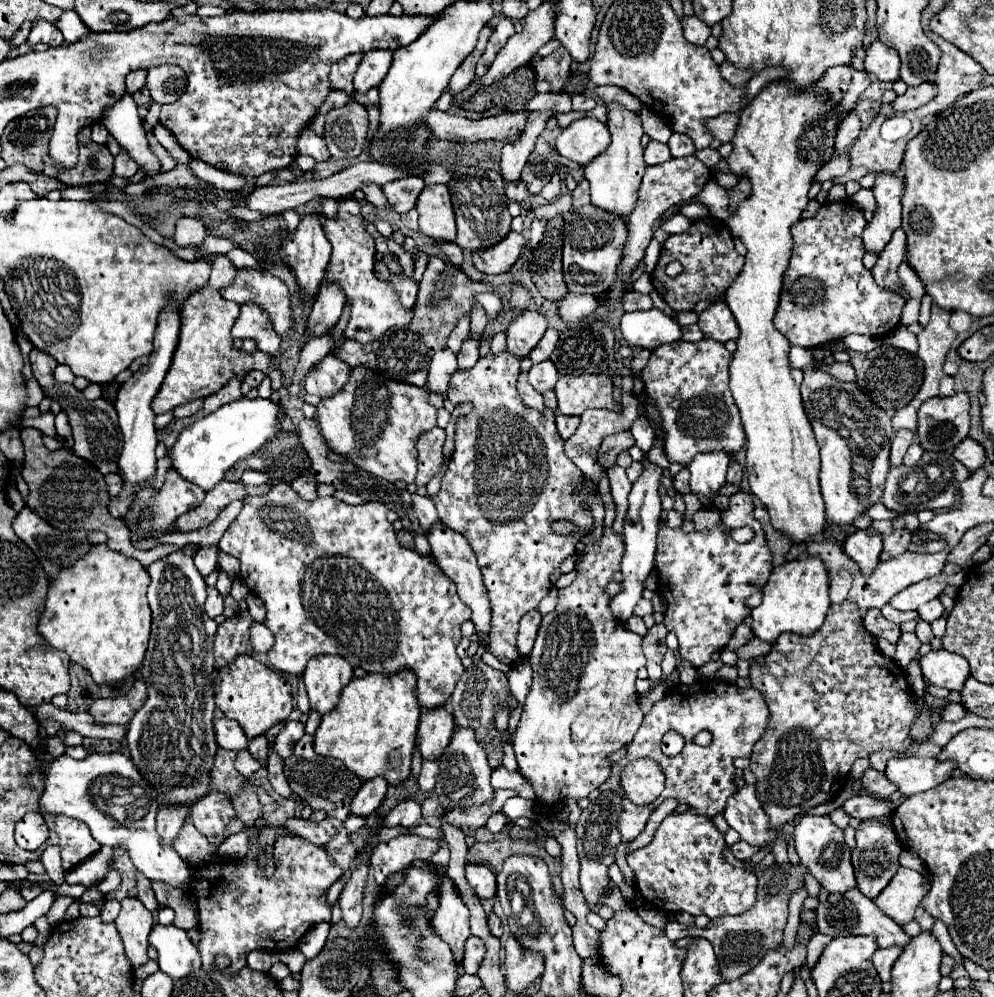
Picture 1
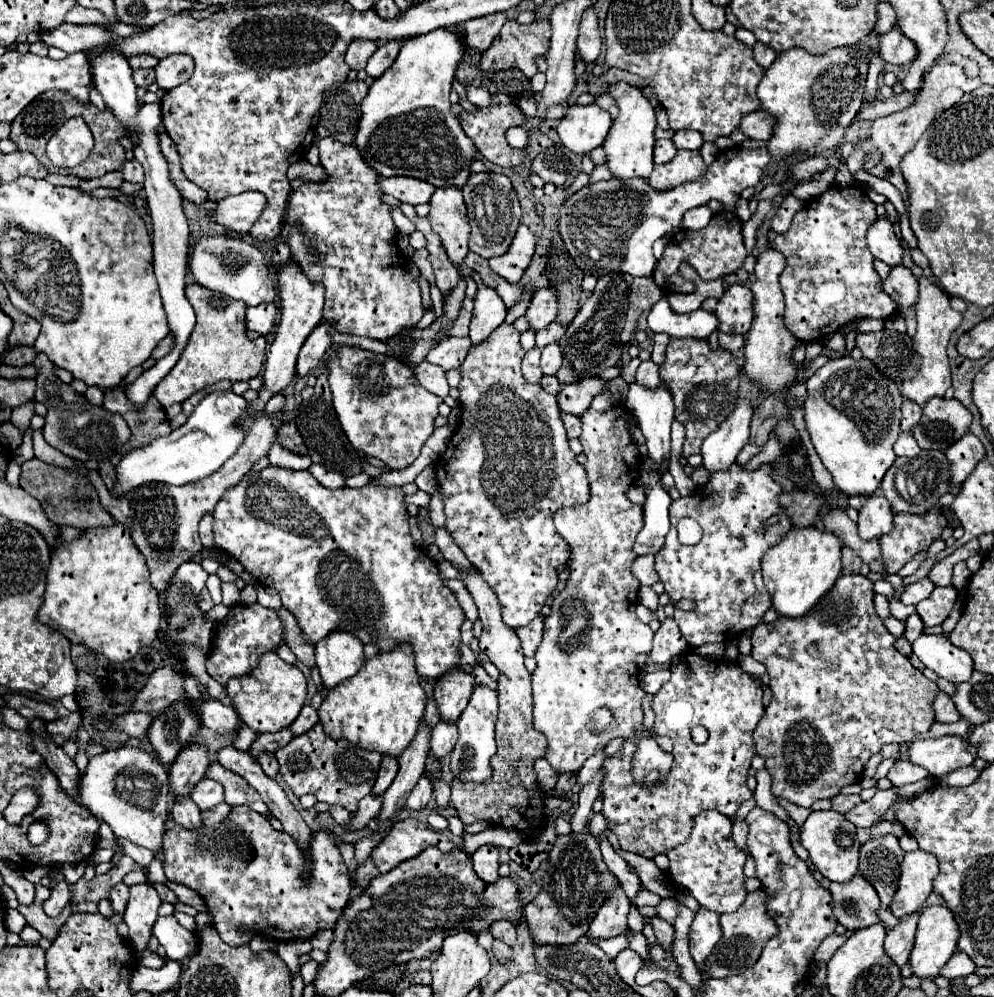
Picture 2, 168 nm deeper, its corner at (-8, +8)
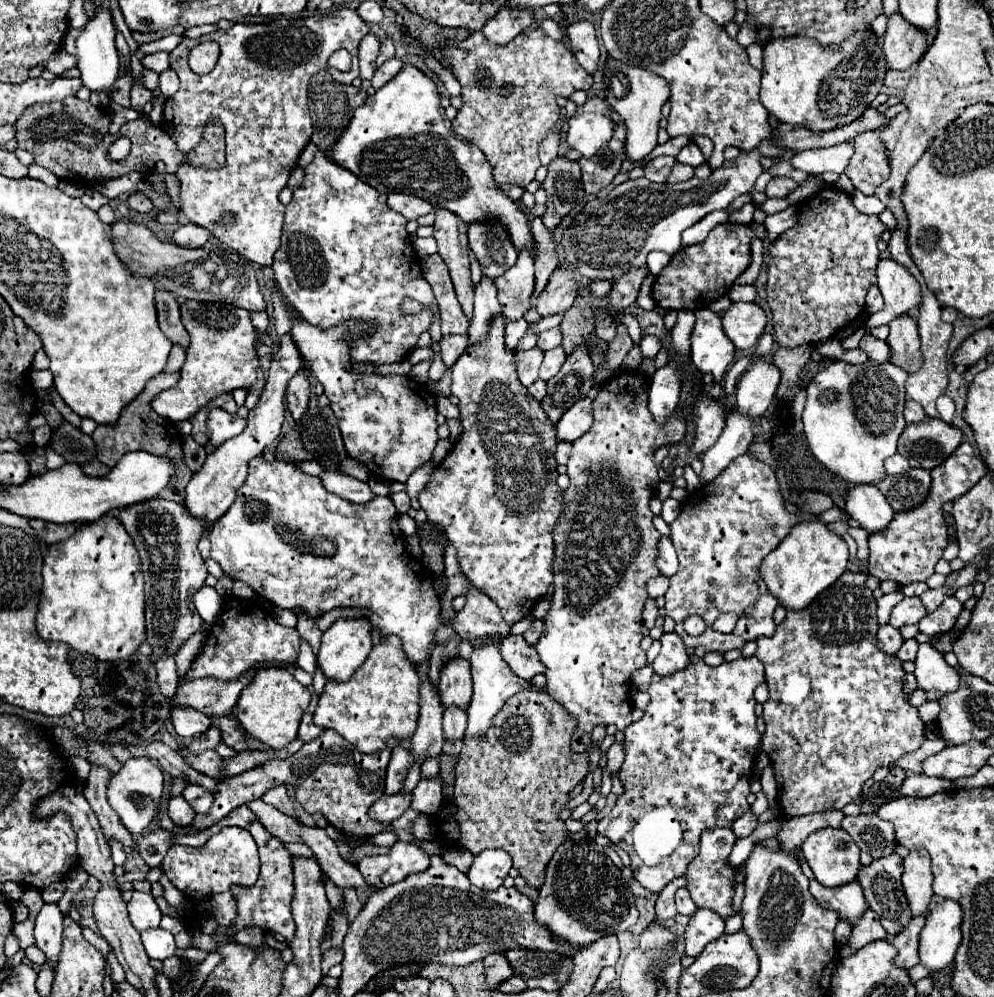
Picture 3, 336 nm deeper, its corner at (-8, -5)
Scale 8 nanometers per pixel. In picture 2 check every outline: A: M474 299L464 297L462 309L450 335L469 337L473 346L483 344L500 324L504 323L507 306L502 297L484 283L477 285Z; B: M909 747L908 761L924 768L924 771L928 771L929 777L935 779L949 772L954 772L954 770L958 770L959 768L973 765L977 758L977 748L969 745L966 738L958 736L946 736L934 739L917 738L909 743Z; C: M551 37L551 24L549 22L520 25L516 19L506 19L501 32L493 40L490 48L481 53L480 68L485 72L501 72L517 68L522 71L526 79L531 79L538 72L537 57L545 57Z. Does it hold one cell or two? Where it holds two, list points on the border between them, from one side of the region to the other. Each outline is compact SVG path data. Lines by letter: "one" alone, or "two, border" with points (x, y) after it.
A: two, border (473, 299), (472, 312), (468, 324), (469, 336)
B: one
C: one

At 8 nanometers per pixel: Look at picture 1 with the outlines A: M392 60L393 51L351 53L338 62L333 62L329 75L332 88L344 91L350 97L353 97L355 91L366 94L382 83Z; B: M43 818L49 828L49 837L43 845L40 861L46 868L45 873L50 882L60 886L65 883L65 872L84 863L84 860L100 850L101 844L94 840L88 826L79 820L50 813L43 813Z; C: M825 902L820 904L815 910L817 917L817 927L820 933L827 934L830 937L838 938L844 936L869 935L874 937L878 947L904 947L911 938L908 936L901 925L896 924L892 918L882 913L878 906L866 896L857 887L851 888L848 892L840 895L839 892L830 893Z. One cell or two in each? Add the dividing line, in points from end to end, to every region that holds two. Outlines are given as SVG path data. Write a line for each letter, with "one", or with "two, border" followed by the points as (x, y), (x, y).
A: two, border (363, 53), (352, 79), (354, 91)
B: two, border (43, 848), (49, 844), (59, 848), (61, 867), (65, 871)
C: one

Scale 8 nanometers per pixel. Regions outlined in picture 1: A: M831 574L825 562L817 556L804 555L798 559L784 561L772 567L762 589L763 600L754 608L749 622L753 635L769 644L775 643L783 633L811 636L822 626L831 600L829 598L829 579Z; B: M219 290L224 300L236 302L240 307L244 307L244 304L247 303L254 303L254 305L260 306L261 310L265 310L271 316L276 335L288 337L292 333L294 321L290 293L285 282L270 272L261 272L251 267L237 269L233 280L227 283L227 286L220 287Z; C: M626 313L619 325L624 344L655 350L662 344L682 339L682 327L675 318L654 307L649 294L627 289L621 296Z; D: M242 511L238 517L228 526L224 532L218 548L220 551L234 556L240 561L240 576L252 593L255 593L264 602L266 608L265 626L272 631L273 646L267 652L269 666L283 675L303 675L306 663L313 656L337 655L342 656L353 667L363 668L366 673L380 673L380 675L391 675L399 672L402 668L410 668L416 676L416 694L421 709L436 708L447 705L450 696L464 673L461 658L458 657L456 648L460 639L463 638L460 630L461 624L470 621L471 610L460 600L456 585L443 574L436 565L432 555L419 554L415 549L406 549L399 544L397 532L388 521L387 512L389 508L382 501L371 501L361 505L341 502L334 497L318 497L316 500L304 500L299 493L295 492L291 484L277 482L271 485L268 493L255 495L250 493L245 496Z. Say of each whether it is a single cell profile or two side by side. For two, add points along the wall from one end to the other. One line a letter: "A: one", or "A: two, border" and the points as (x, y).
A: one
B: one
C: two, border (653, 307), (644, 310), (628, 311), (626, 313)
D: one

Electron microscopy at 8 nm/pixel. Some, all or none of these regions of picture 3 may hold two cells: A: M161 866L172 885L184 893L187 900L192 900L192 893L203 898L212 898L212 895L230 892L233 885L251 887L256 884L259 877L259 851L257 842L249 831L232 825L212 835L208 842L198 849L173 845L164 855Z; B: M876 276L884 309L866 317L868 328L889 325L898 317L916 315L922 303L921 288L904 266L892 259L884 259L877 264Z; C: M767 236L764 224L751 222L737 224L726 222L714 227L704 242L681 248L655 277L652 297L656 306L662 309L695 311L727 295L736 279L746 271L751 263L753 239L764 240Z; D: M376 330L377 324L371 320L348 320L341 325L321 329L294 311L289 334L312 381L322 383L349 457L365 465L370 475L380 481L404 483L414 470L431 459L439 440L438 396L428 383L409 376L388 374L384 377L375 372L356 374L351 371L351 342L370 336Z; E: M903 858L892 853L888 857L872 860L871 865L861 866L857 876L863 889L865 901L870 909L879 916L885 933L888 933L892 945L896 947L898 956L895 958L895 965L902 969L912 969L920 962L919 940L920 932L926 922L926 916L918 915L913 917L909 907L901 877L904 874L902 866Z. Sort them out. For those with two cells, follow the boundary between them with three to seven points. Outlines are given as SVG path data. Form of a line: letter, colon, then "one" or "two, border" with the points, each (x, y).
A: one
B: one
C: one
D: one
E: two, border (912, 916), (905, 926), (890, 939)

